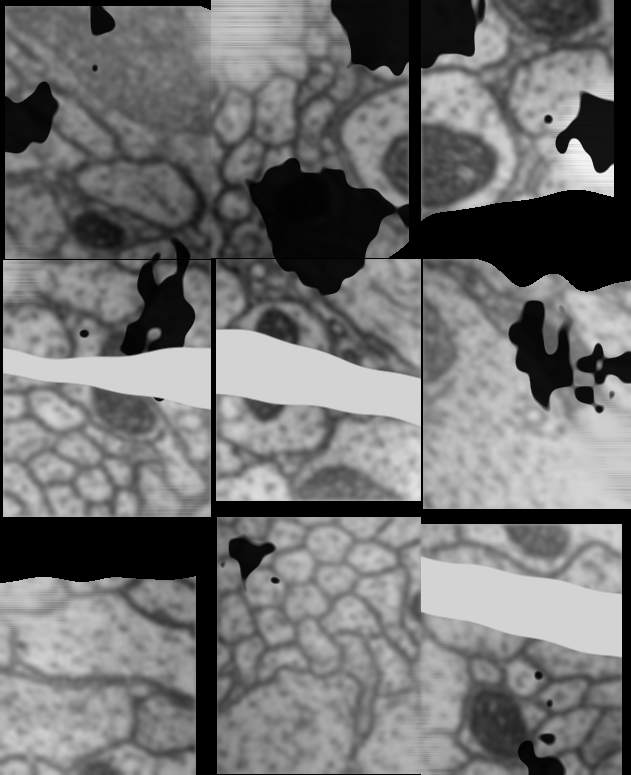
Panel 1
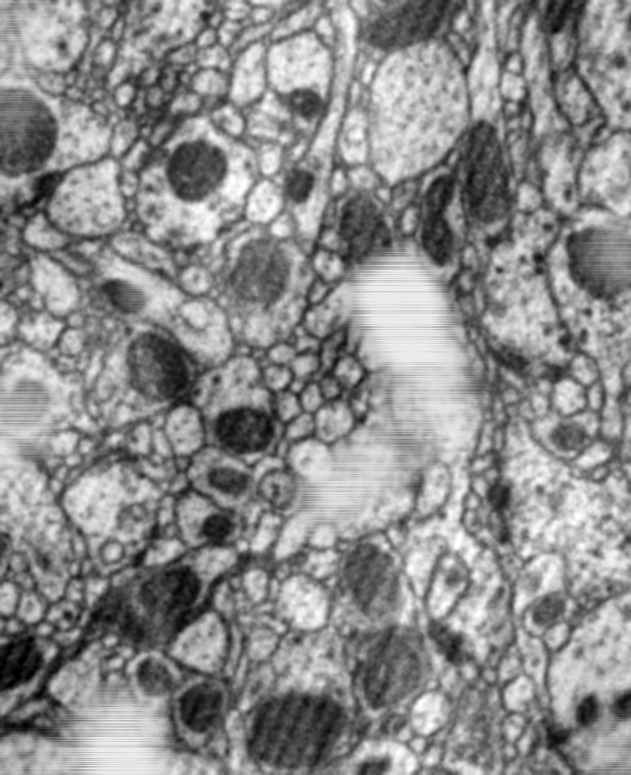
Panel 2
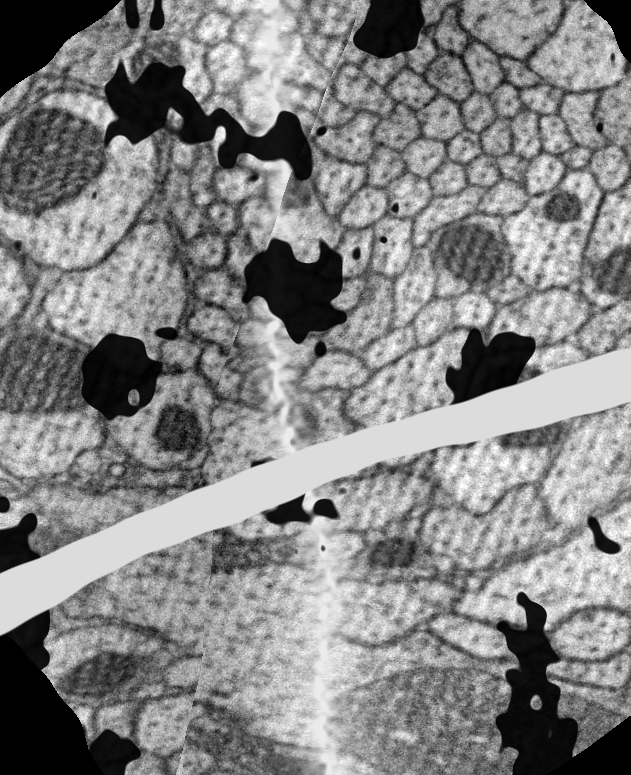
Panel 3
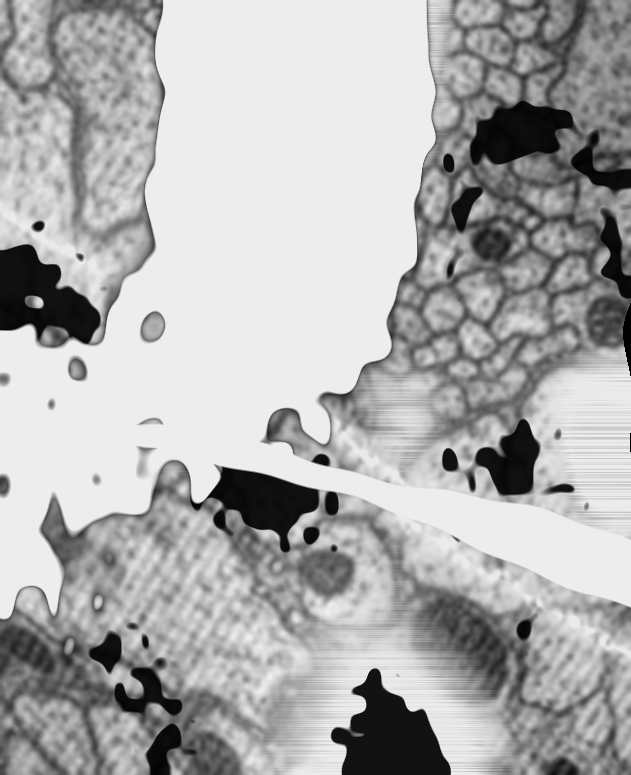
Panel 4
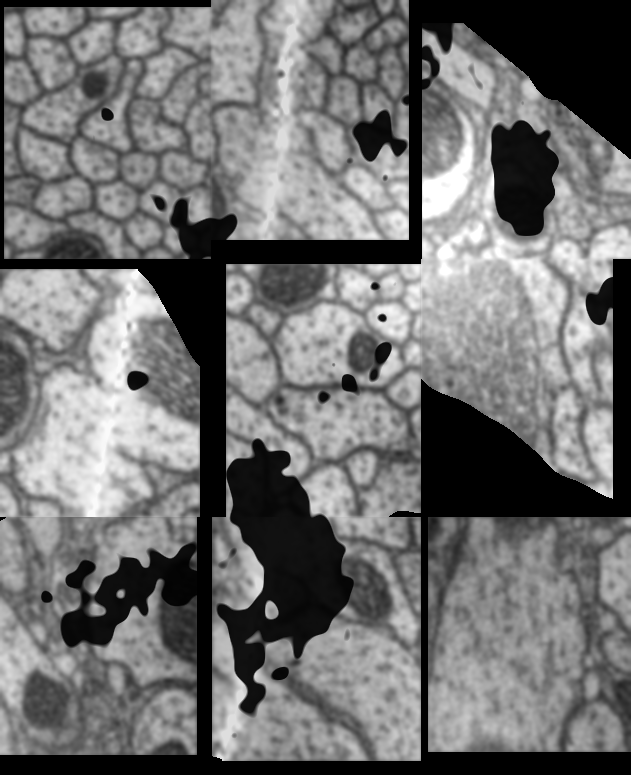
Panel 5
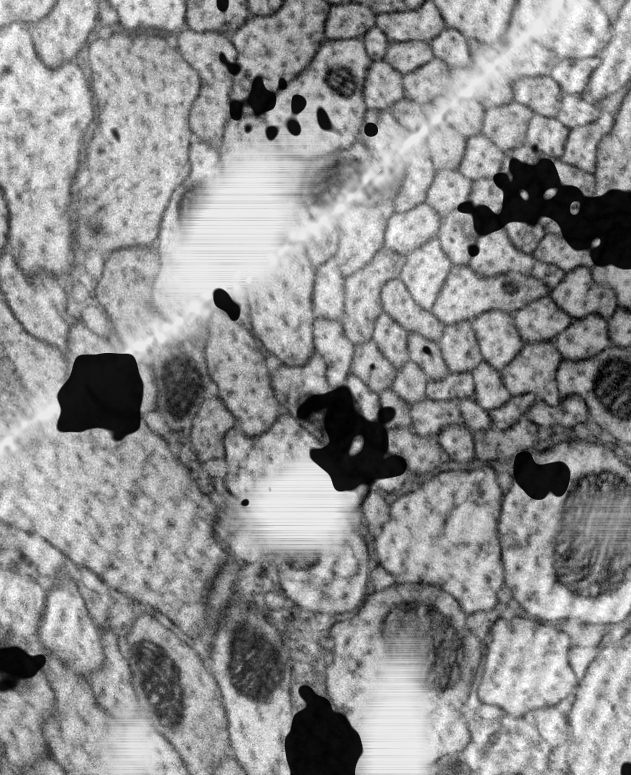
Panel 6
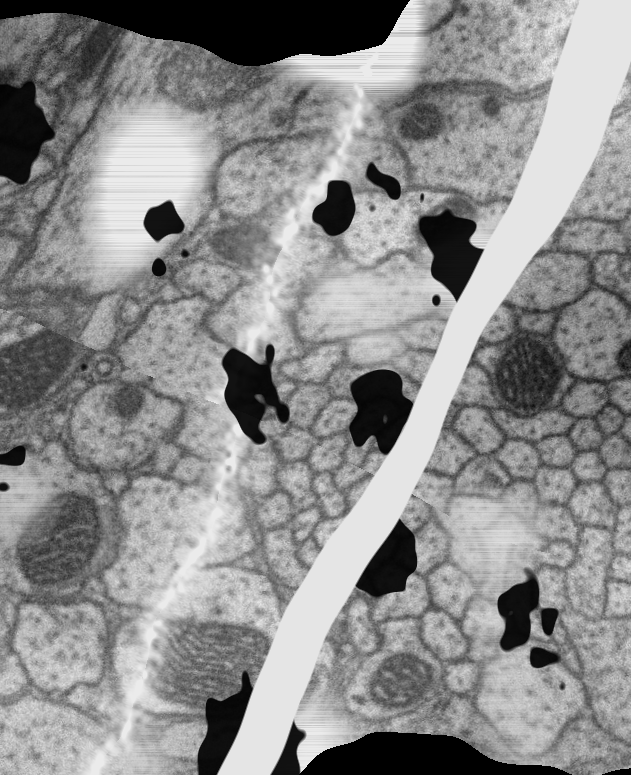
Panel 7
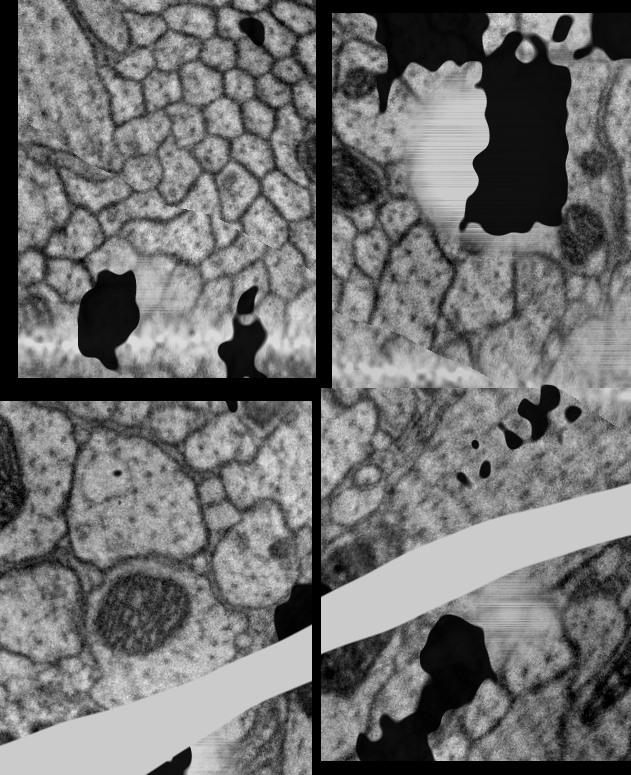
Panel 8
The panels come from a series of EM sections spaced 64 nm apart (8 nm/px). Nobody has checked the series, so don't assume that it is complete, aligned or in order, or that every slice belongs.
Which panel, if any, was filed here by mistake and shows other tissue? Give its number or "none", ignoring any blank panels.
2

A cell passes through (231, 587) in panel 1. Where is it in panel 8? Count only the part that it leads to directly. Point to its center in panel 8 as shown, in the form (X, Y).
(220, 53)

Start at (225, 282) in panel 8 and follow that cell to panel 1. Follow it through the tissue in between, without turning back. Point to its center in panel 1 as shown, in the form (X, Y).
(64, 501)

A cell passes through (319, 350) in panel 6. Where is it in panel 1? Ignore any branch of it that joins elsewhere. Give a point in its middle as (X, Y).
(48, 406)

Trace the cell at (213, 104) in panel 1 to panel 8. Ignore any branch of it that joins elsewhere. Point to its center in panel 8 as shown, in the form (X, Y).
(188, 236)

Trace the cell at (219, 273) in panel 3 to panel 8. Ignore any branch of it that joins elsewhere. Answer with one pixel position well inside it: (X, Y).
(169, 425)

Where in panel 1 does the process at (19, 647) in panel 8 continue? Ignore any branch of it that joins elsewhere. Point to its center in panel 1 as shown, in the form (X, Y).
(560, 90)

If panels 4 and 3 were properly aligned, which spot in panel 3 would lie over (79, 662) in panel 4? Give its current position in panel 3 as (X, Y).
(266, 741)

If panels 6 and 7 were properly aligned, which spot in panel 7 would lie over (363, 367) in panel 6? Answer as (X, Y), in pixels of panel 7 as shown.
(309, 394)

